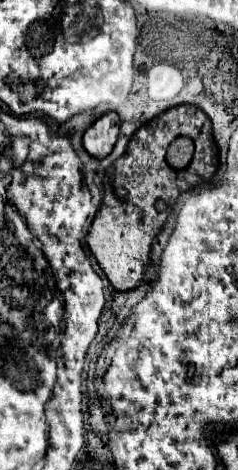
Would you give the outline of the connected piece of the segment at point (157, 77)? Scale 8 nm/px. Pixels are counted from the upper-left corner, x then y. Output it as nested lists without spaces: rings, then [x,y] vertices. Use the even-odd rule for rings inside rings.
[[[156,63],[148,71],[148,97],[162,101],[162,99],[172,99],[180,93],[184,87],[182,73],[176,65],[170,63]]]

